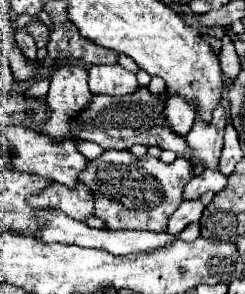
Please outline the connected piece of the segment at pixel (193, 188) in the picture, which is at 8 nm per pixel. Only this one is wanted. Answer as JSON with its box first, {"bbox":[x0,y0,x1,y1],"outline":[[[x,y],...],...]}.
{"bbox":[185,169,227,201],"outline":[[[205,169],[201,175],[193,177],[189,185],[185,185],[185,201],[195,201],[207,191],[221,191],[227,185],[227,177],[219,173],[219,169]]]}

